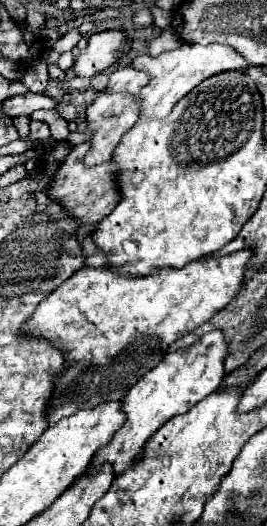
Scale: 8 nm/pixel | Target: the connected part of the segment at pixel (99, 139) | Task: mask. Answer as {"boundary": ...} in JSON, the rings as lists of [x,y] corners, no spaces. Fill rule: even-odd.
{"boundary":[[[100,92],[100,96],[88,106],[86,110],[86,118],[90,128],[94,128],[94,136],[92,136],[92,148],[84,158],[86,166],[96,166],[102,162],[112,160],[112,154],[116,150],[116,146],[120,144],[122,136],[132,128],[132,124],[138,120],[140,116],[140,100],[136,94],[124,94],[124,92]]]}

